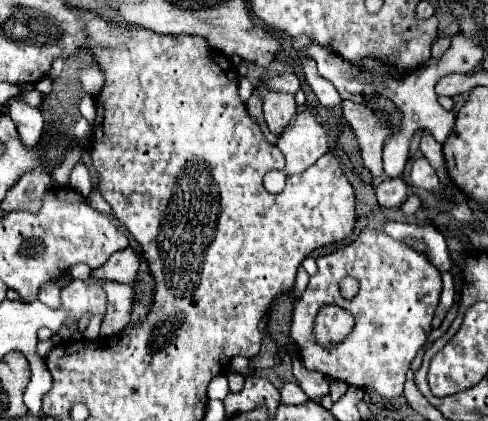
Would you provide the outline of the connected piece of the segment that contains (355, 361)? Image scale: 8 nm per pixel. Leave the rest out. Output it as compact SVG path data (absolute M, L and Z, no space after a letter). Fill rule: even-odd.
M365 228L359 234L359 238L355 242L347 244L343 250L337 250L329 256L317 258L317 268L319 270L317 270L315 276L311 276L303 296L295 302L293 322L291 322L291 338L299 346L301 360L305 364L305 368L323 372L325 376L343 380L351 386L373 390L373 392L377 392L385 398L399 396L403 392L405 374L411 366L411 360L415 358L419 348L425 344L427 334L431 332L433 314L435 314L435 308L437 308L439 296L441 296L441 272L423 254L411 250L407 244L403 244L399 240L393 240L387 234L377 232L373 228ZM347 276L351 276L359 282L359 292L351 300L343 298L341 290L339 290L341 280L347 278ZM325 304L341 306L341 308L349 310L355 316L355 334L351 334L339 346L329 348L329 350L317 346L311 340L313 320L315 320L319 308L325 306Z

